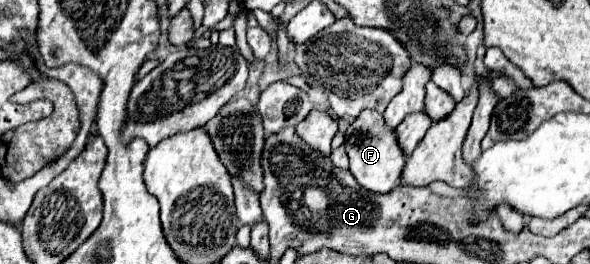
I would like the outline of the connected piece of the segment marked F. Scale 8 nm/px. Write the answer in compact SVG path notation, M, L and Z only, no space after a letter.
M362 112L346 130L346 152L350 158L350 172L356 182L374 194L388 194L400 180L404 168L404 154L396 148L396 138L392 132L384 132L384 120L380 112Z

